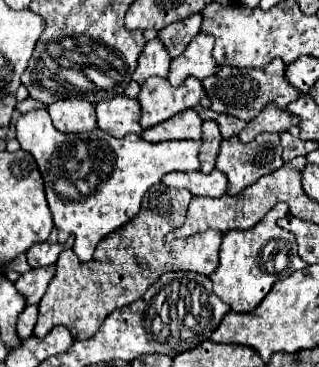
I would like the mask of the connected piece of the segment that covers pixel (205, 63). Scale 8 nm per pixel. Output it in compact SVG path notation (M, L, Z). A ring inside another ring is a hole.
M199 33L187 49L171 61L169 69L169 83L179 85L185 81L185 77L193 75L197 79L205 79L217 71L217 63L213 61L213 35L209 33Z

